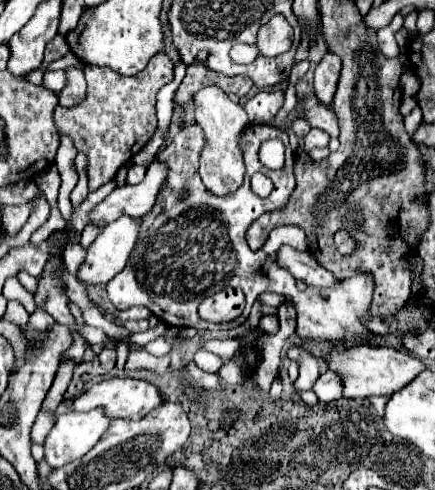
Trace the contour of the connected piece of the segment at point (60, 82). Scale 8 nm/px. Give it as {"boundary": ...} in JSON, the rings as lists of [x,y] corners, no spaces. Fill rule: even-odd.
{"boundary":[[[46,71],[44,73],[44,85],[54,93],[58,93],[64,87],[64,81],[66,81],[64,71]]]}

